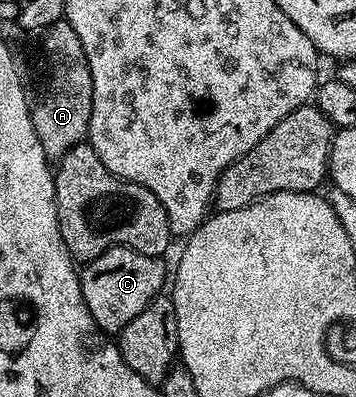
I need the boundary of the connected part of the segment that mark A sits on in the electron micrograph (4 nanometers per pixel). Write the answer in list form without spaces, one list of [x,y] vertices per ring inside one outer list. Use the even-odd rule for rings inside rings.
[[[64,20],[44,31],[41,50],[45,53],[45,87],[37,102],[32,103],[31,113],[39,144],[51,160],[59,160],[71,148],[82,145],[89,136],[89,121],[93,111],[93,81],[87,56],[75,28]]]

